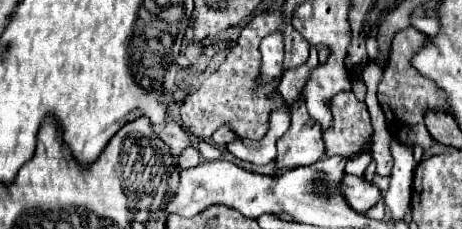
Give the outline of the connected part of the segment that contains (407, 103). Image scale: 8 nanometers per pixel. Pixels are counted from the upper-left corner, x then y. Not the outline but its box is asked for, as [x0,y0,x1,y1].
[379,28,445,148]

